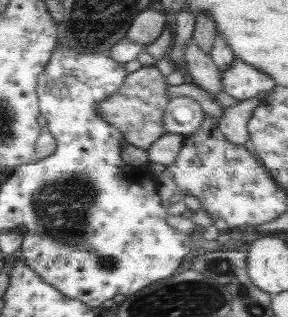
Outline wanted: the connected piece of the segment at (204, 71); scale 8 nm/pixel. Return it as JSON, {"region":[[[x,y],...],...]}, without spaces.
{"region":[[[193,37],[189,38],[187,46],[183,48],[183,55],[185,55],[185,63],[187,63],[188,80],[209,90],[213,94],[213,98],[217,98],[219,91],[223,91],[223,83],[219,68],[211,56],[199,48],[199,44]]]}

